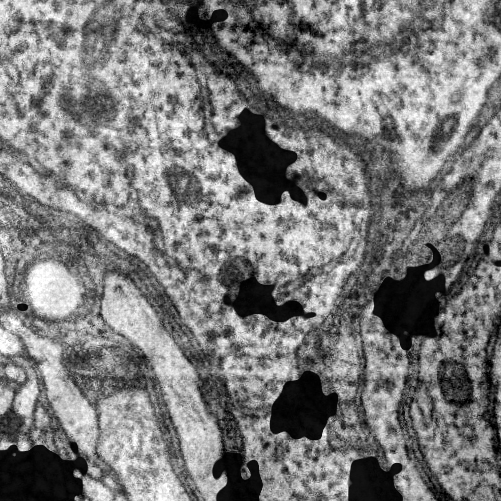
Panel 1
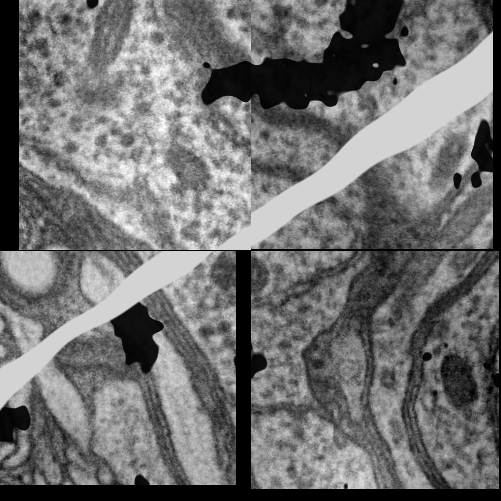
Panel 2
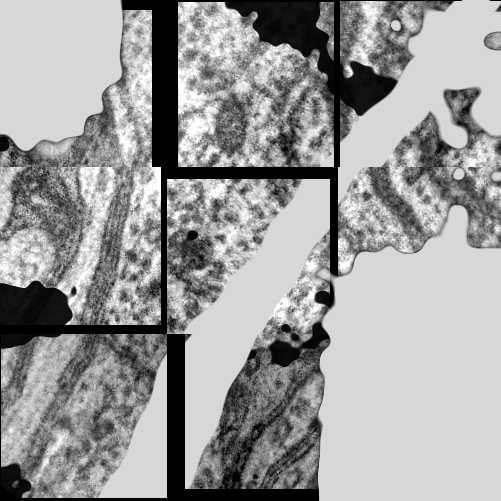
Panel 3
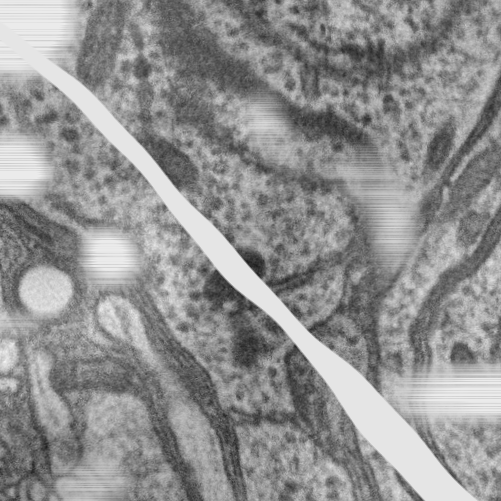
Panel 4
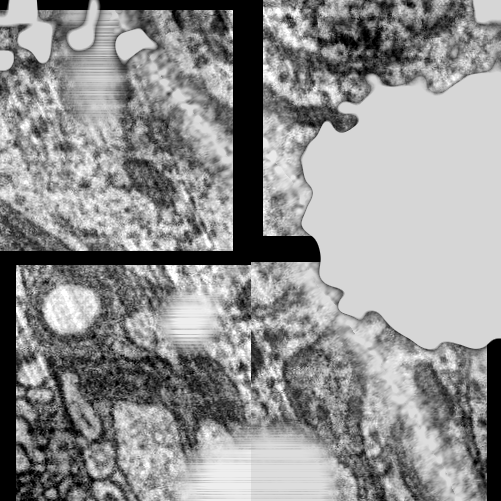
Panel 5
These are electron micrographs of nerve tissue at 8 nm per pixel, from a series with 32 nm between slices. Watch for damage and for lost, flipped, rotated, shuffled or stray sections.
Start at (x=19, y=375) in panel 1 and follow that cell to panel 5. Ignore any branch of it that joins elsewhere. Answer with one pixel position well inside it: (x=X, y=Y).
(x=36, y=396)

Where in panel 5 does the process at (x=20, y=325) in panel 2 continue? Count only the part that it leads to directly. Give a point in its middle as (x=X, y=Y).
(x=85, y=418)

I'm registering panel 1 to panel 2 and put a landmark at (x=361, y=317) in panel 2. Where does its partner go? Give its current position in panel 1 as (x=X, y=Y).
(x=352, y=315)

